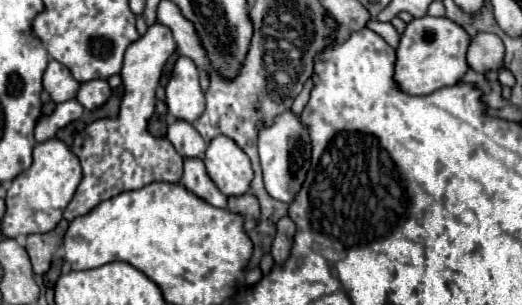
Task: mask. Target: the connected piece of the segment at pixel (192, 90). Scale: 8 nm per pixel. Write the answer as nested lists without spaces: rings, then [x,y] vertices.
[[[186,56],[176,60],[172,78],[166,84],[166,104],[174,118],[186,122],[198,120],[204,112],[204,92],[198,84],[198,68]]]

